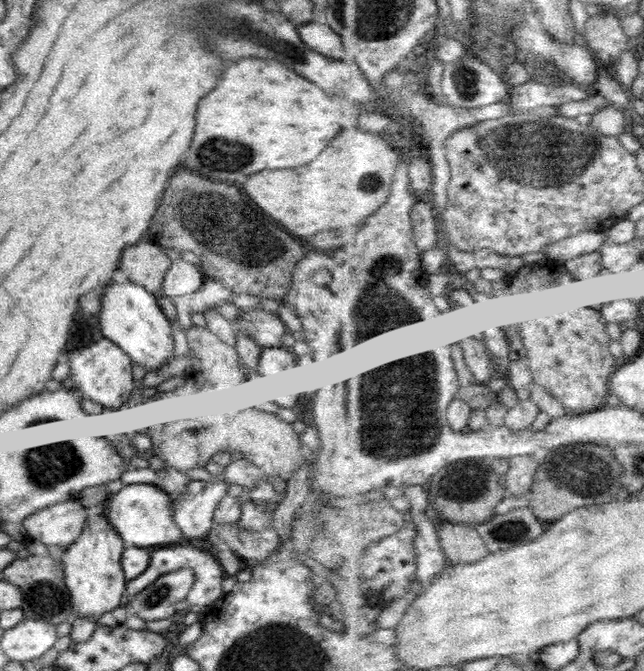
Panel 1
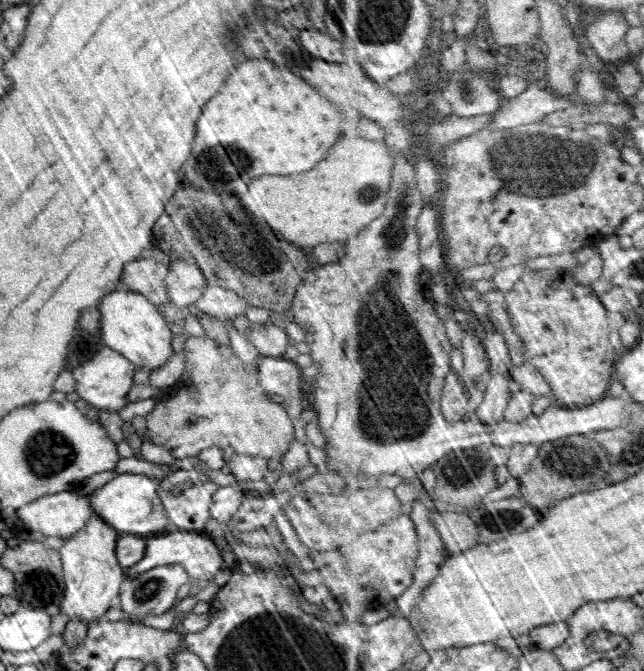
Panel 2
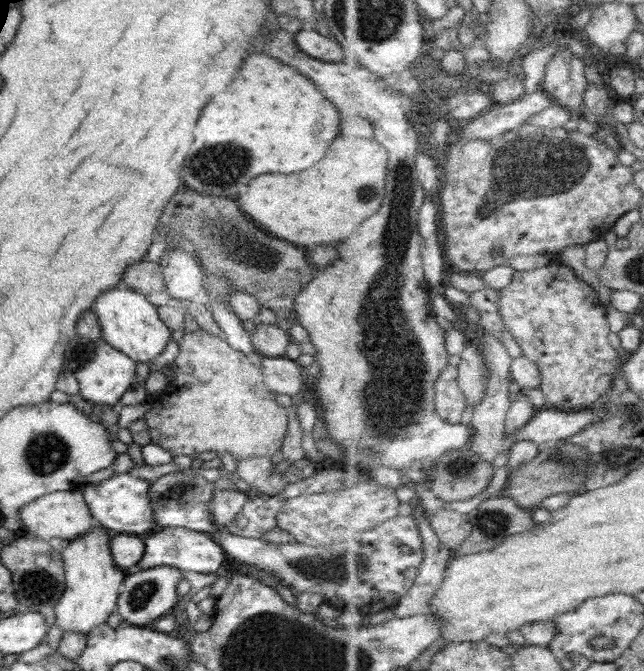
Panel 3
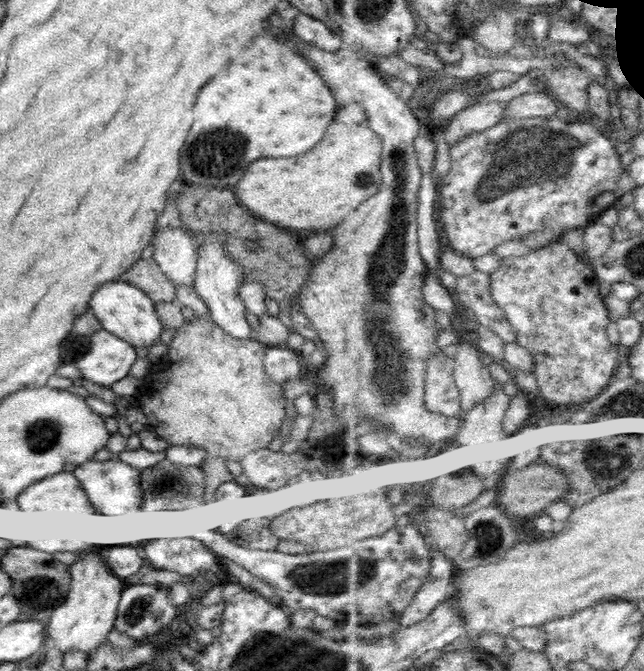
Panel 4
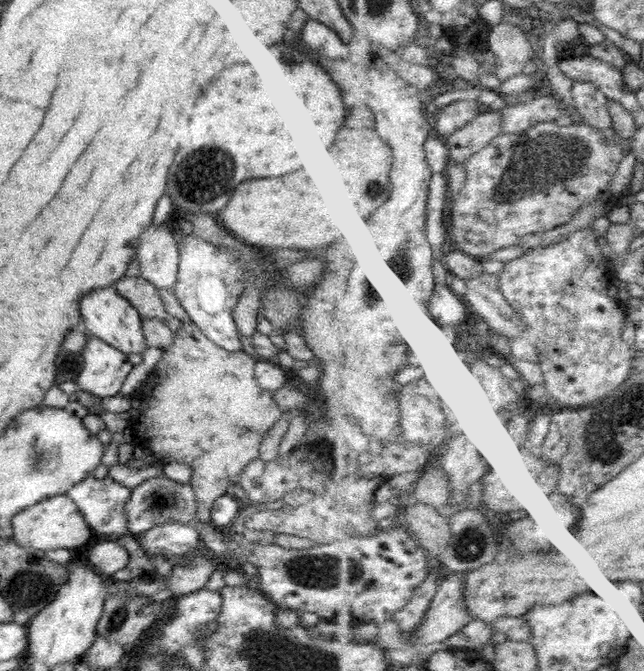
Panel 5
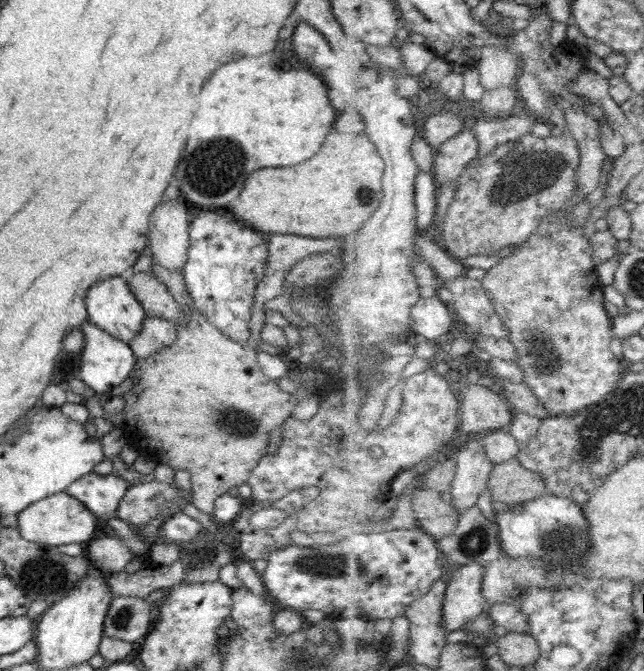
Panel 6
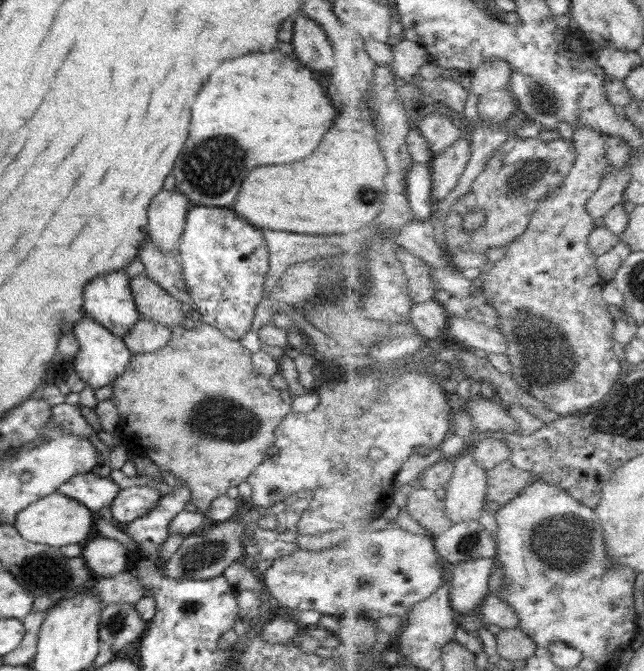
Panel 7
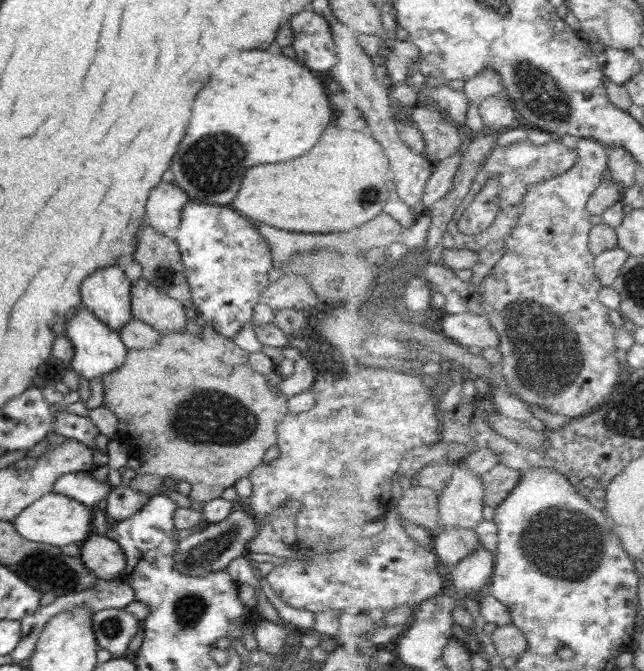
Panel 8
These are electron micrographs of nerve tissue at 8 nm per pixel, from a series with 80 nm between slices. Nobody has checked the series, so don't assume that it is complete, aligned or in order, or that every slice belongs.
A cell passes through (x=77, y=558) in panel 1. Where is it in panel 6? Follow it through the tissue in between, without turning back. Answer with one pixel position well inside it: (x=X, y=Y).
(x=67, y=634)

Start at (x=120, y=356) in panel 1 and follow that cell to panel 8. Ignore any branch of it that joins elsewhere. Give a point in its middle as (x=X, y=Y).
(x=97, y=351)

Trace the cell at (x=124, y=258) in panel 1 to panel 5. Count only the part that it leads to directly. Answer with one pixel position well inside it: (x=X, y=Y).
(x=143, y=296)

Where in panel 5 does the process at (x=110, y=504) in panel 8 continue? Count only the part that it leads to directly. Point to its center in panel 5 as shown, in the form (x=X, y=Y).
(x=157, y=501)

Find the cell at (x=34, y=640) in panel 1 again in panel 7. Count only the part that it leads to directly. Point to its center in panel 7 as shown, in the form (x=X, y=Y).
(x=3, y=636)

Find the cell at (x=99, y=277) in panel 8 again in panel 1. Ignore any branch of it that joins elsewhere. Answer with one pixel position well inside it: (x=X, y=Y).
(x=129, y=316)

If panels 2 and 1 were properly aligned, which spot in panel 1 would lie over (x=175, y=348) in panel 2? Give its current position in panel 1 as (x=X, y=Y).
(x=173, y=338)

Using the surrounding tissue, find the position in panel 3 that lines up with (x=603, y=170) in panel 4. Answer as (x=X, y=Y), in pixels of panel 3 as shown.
(x=604, y=183)

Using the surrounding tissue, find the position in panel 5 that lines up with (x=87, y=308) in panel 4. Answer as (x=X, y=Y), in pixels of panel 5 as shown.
(x=80, y=318)

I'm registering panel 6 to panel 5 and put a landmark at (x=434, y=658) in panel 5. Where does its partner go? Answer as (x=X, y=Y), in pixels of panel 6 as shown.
(x=442, y=653)

